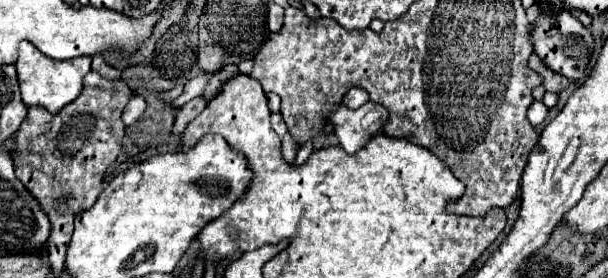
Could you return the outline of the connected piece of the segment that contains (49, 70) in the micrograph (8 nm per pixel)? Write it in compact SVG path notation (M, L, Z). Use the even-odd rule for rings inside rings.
M21 42L17 70L19 70L21 98L27 106L39 104L49 112L59 112L65 104L73 102L81 94L83 78L91 70L91 56L79 56L73 60L53 60L43 52L39 52L31 42Z

